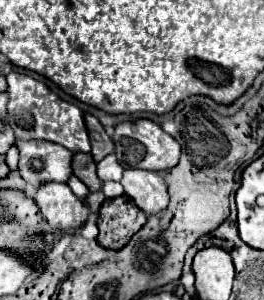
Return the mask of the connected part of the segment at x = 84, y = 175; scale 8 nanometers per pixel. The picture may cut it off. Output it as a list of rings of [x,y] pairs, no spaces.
[[[75,154],[73,156],[73,174],[89,188],[89,192],[97,192],[103,186],[103,182],[99,180],[95,170],[97,170],[95,162],[89,154]]]

